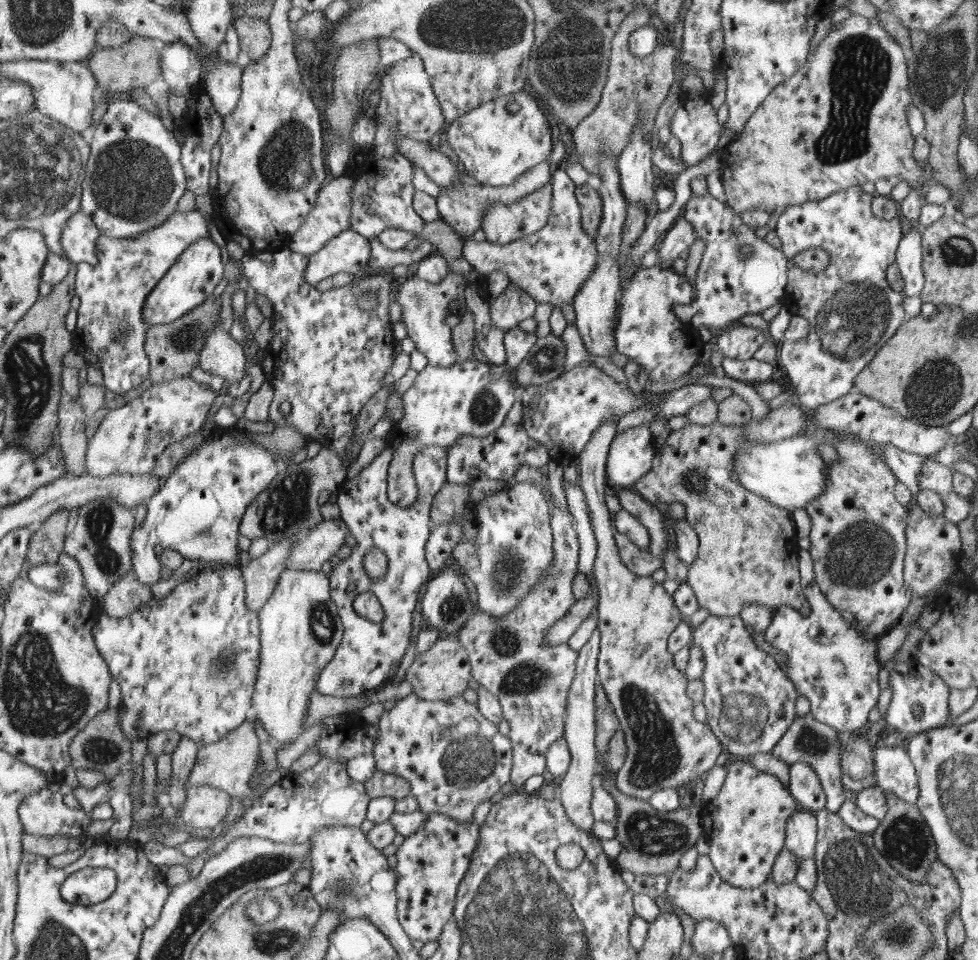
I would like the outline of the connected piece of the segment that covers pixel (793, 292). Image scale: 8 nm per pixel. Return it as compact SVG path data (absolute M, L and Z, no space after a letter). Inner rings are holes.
M858 185L832 193L828 198L787 206L778 216L775 231L781 242L781 250L789 260L786 294L782 298L782 304L790 314L808 319L810 332L800 341L781 343L776 364L786 369L796 392L795 402L806 408L816 410L854 390L858 374L902 325L905 314L904 296L890 288L886 280L886 269L895 262L904 223L898 217L889 221L876 218L871 210L873 197L874 194L866 193ZM812 247L822 248L830 255L826 270L815 275L804 274L804 270L792 264L794 255Z

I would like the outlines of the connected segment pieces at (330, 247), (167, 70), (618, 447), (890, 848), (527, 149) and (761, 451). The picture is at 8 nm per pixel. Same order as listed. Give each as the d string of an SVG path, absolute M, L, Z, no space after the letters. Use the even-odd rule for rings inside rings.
M345 230L308 256L306 282L315 287L324 278L334 276L338 272L348 272L357 276L360 270L368 268L368 259L369 239L354 230Z
M172 42L161 50L162 54L162 78L177 96L188 96L192 85L196 84L201 78L201 64L198 56L188 44L184 42Z
M644 423L615 436L607 456L607 482L613 489L630 489L651 472L655 460L650 424Z
M894 792L885 793L885 797L888 810L872 835L874 847L890 864L891 869L898 872L907 882L924 885L931 865L938 861L937 847L930 830L926 828L926 822L916 803L906 802Z
M518 90L485 101L470 113L464 113L443 131L446 140L459 158L460 168L479 183L490 186L508 186L528 169L540 165L552 152L552 132L540 106L528 96L530 92ZM514 102L520 109L510 114L508 104Z
M818 430L811 436L798 435L772 443L750 443L748 438L742 437L743 444L736 455L738 482L748 493L764 498L775 506L791 512L798 508L804 509L808 502L819 498L825 490L828 464L824 462L818 446L822 442L835 446L833 440L837 439L830 439Z

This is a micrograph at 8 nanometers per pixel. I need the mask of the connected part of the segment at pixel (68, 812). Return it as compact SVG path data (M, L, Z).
M43 788L26 796L17 807L17 816L23 832L36 836L68 836L71 840L85 841L83 827L90 826L91 815L82 808L68 807L60 791L52 793Z

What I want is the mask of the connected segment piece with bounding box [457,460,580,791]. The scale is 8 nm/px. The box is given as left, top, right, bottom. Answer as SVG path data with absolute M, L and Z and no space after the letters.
M550 460L544 469L549 479L550 491L556 507L551 514L551 529L554 531L555 560L552 566L540 578L540 582L532 588L532 591L523 602L520 602L512 613L494 618L492 614L480 612L476 614L474 622L464 625L457 639L462 643L471 655L472 670L476 682L480 687L492 691L502 705L503 717L510 725L509 736L515 749L515 766L512 769L512 782L518 791L521 791L524 782L536 774L547 775L547 750L552 744L564 737L566 732L567 710L569 694L578 668L579 651L572 650L566 643L558 646L544 645L547 630L552 628L560 618L566 616L575 601L574 583L576 575L579 574L580 542L579 532L575 516L572 515L570 507L567 506L566 490L564 490L563 470L558 461Z

